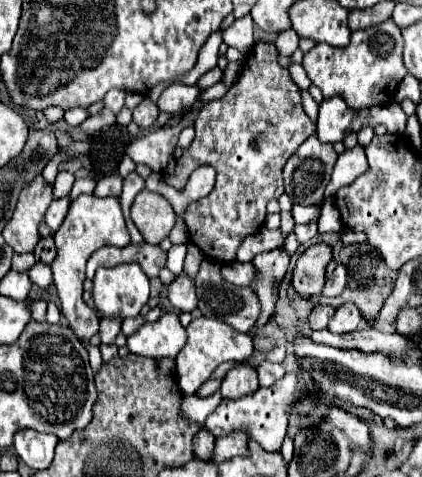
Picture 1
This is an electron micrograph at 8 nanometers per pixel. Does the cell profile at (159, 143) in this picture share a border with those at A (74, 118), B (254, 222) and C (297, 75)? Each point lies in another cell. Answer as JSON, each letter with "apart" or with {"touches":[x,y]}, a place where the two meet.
{"A":"apart","B":{"touches":[168,163]},"C":"apart"}

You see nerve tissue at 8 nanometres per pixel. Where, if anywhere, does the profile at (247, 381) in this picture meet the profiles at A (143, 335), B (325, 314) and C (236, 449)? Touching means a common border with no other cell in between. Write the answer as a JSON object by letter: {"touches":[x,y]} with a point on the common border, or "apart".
{"A":"apart","B":"apart","C":"apart"}

